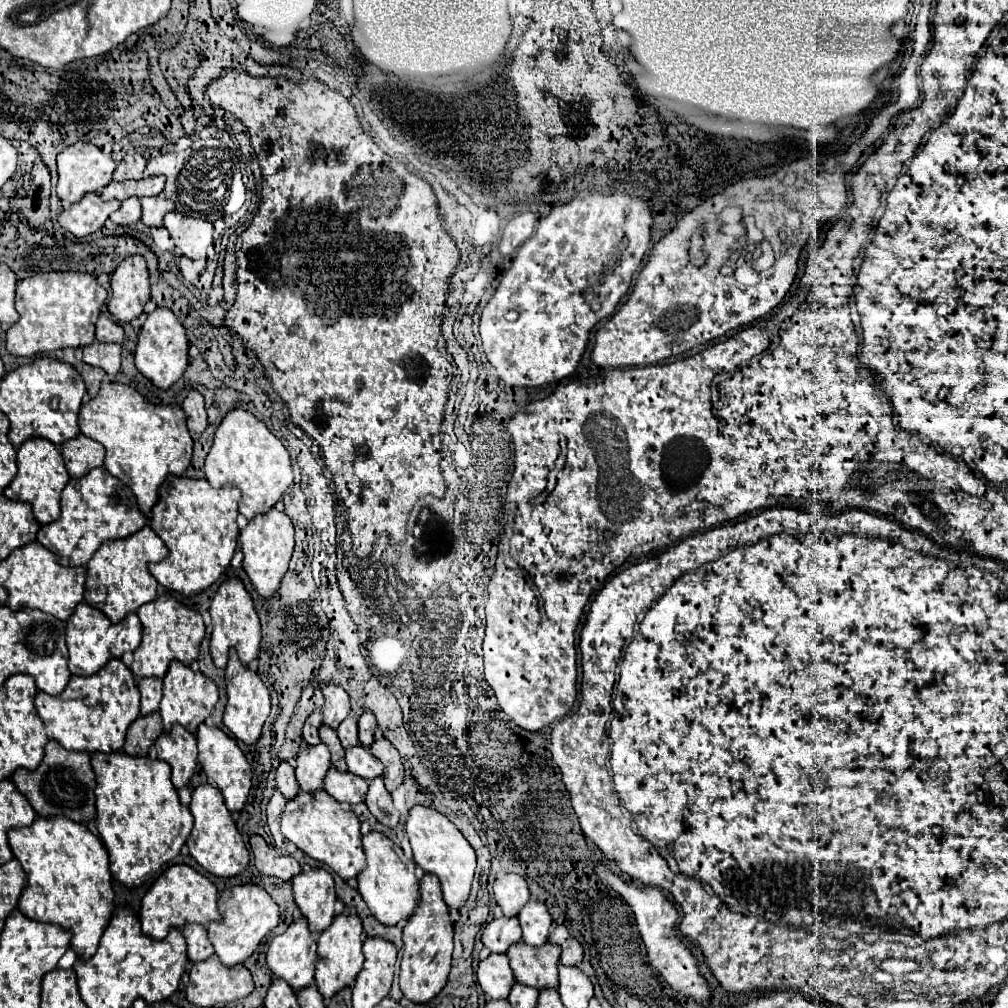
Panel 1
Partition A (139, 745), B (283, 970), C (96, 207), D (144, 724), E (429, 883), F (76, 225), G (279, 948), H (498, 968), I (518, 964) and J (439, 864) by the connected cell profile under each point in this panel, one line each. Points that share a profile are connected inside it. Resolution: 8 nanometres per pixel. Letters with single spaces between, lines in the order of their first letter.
A D
B G
C F
E
H
I
J

